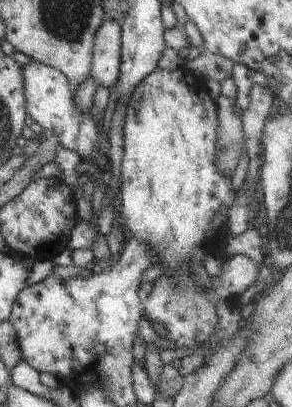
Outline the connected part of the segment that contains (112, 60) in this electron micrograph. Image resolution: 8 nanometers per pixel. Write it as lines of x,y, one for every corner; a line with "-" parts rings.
106,19
95,32
90,63
90,77
98,86
110,88
116,85
121,73
121,46
121,25
115,20

